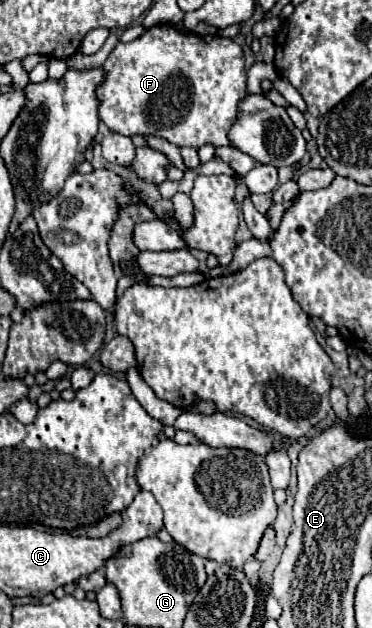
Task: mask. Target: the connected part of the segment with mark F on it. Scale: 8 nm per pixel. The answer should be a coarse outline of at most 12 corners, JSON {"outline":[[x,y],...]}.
{"outline":[[167,25],[117,43],[99,119],[231,145],[241,47]]}

